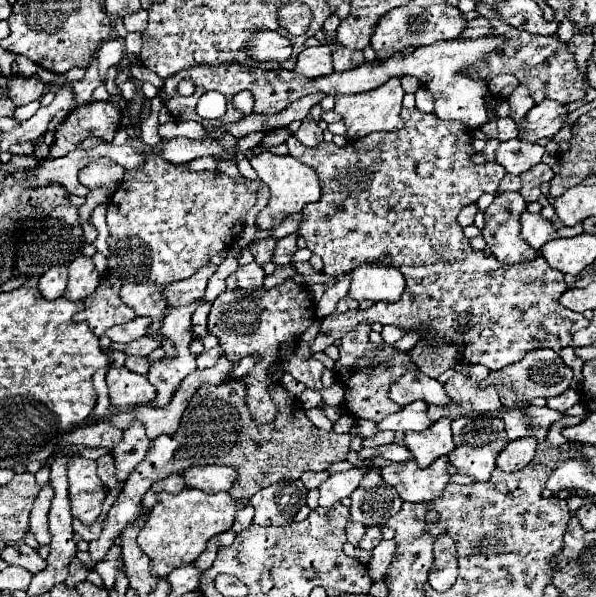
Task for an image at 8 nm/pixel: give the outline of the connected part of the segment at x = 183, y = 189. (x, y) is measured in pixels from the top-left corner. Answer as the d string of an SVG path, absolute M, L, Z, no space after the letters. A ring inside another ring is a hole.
M150 154L142 170L126 172L120 188L112 194L108 202L108 214L106 214L108 234L110 234L108 272L122 280L122 288L120 288L122 302L130 306L136 312L136 316L150 318L148 336L160 340L166 358L172 358L176 352L172 342L166 336L158 334L168 308L168 302L162 296L164 288L174 280L190 278L192 274L198 272L198 268L206 266L214 254L230 248L244 228L244 214L254 204L256 204L256 194L250 192L244 184L232 180L230 176L218 170L188 172L182 164L166 162L158 154Z

